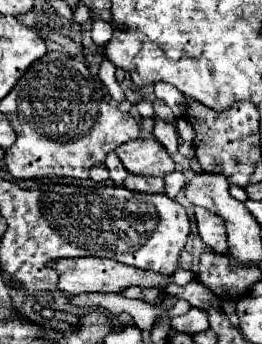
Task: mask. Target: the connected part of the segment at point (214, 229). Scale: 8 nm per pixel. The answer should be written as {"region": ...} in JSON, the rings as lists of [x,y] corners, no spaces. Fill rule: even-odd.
{"region":[[[202,207],[194,209],[196,223],[198,223],[198,233],[202,241],[214,251],[214,253],[228,253],[228,243],[226,243],[226,231],[222,225],[222,219]]]}

